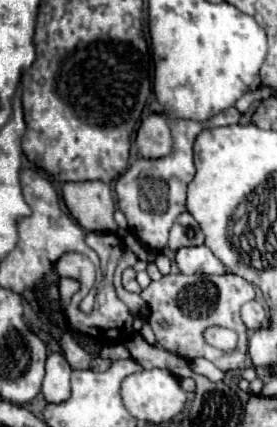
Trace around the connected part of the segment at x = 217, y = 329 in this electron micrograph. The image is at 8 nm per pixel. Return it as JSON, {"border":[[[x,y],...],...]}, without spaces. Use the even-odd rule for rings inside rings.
{"border":[[[211,326],[205,330],[205,342],[219,348],[219,350],[233,350],[237,344],[237,334],[229,328],[221,328],[221,326]]]}

